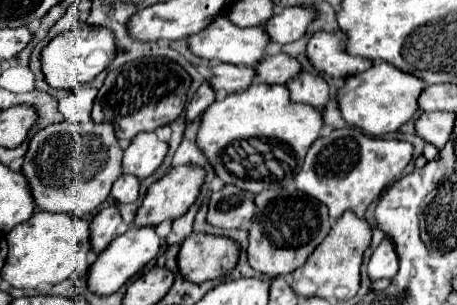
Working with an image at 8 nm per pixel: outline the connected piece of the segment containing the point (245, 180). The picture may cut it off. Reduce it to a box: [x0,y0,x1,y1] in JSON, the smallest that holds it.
[197,82,323,194]

